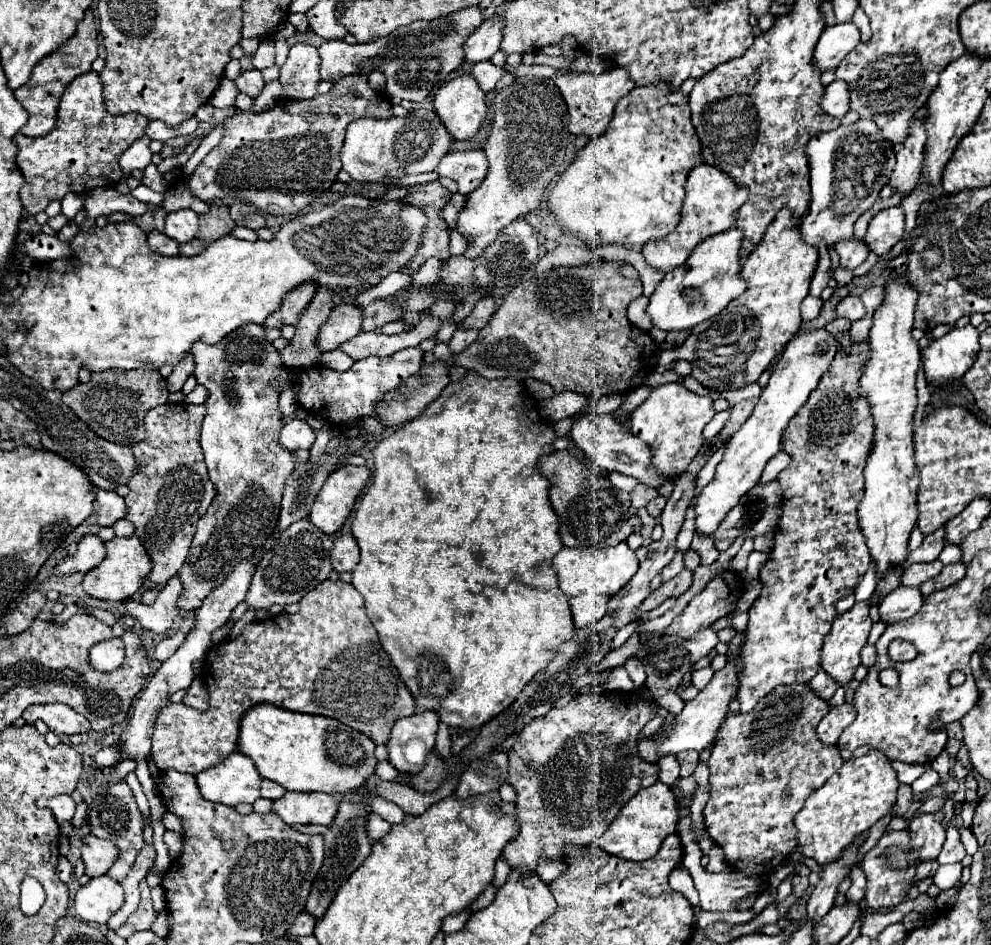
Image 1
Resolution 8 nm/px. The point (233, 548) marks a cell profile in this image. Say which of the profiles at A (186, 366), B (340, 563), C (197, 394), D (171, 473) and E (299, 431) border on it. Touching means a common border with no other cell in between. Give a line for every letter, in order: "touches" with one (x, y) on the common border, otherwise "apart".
A: touches (194, 362)
B: apart
C: touches (206, 389)
D: touches (211, 482)
E: touches (280, 442)

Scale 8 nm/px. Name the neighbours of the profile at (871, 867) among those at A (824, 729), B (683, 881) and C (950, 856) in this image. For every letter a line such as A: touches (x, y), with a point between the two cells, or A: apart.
A: apart
B: apart
C: apart

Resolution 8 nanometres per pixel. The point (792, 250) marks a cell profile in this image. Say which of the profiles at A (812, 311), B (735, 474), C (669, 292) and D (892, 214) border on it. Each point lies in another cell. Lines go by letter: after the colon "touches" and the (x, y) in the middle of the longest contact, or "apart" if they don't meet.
A: touches (800, 307)
B: touches (789, 341)
C: touches (732, 300)
D: apart

